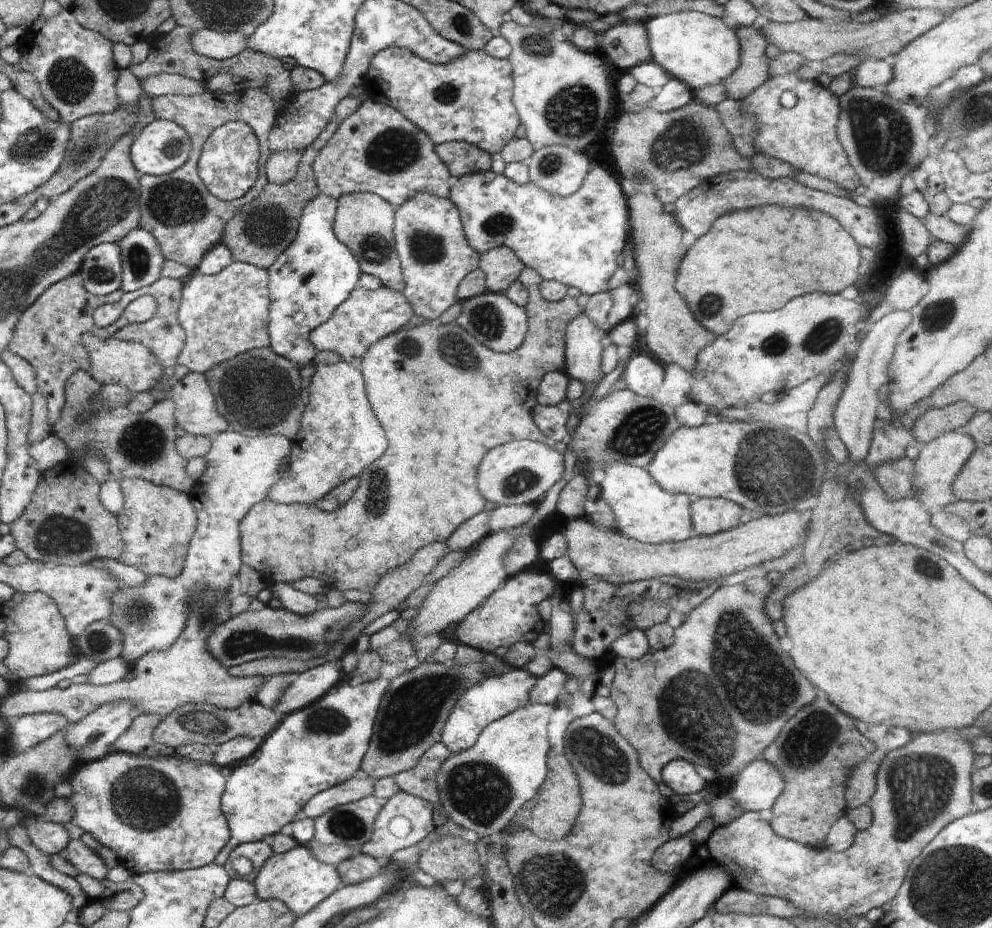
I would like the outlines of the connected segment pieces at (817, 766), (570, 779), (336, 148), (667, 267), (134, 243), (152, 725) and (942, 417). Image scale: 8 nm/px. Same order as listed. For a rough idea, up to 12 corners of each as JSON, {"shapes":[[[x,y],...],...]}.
{"shapes":[[[824,698],[761,752],[771,829],[822,847],[874,744]],[[552,747],[529,829],[562,840],[580,814],[580,783]],[[372,98],[311,167],[334,200],[394,210],[453,181],[426,131]],[[650,181],[628,198],[647,345],[693,371],[716,336],[674,290],[688,252]],[[138,228],[118,244],[124,292],[159,280],[159,241]],[[138,715],[113,742],[112,751],[134,754],[153,743],[162,718]],[[966,402],[928,408],[912,435],[923,446],[964,428],[972,410]]]}

